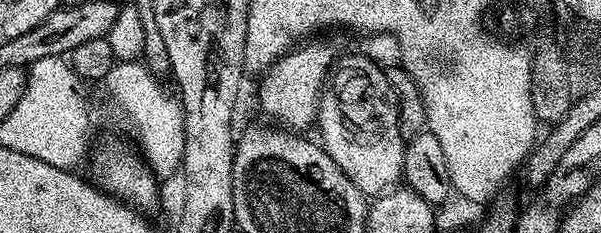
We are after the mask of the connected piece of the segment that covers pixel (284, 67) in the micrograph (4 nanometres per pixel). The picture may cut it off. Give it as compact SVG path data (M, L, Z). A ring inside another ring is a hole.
M315 36L282 54L262 75L259 82L259 106L272 123L292 132L307 132L314 127L319 112L319 96L329 71L337 61L335 46Z

